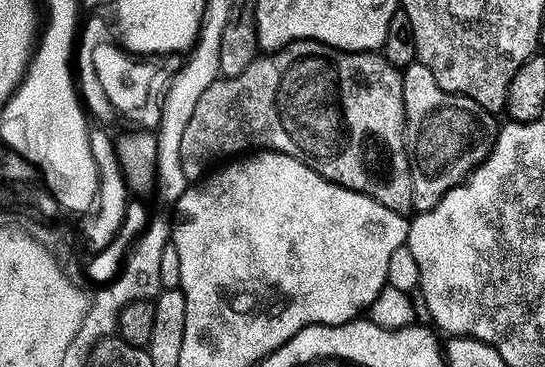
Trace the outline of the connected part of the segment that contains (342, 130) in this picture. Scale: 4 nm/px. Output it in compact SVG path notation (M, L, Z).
M294 38L294 40L291 39L287 42L284 47L279 48L277 52L259 55L250 63L248 70L244 70L244 74L214 80L212 86L208 86L208 90L204 90L200 102L196 102L196 111L188 121L188 126L184 126L184 134L180 138L180 170L184 170L184 178L187 182L197 182L203 179L219 162L225 161L227 158L237 157L239 154L249 153L251 150L288 154L292 158L304 162L312 170L316 170L316 174L320 174L324 179L344 186L353 192L371 196L376 202L388 206L388 210L396 210L406 214L414 207L410 160L406 156L406 119L404 118L404 98L402 97L402 72L393 68L386 61L385 56L377 51L345 52L343 48L334 48L331 44L322 44L319 40Z

